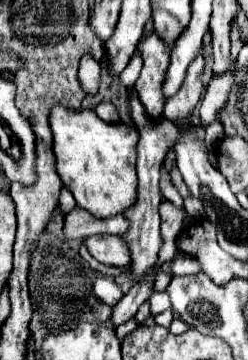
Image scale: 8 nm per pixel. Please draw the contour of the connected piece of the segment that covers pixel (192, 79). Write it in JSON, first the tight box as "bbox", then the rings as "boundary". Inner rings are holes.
{"bbox":[163,53,203,123],"boundary":[[[199,53],[199,55],[195,57],[195,61],[191,63],[191,67],[187,69],[187,77],[185,77],[183,87],[179,89],[179,93],[165,103],[163,115],[165,115],[171,123],[179,121],[179,117],[189,117],[189,115],[193,113],[195,105],[197,105],[199,99],[201,99],[201,91],[203,91],[201,73],[203,73],[203,55]]]}

